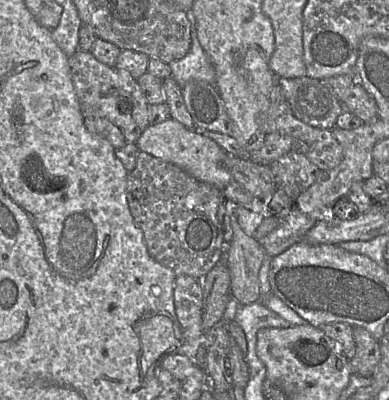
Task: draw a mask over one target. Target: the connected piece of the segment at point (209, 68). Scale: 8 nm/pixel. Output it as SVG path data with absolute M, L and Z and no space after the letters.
M192 28L191 46L187 54L169 63L169 66L171 77L180 87L192 80L215 83L215 69L197 38L195 28Z

